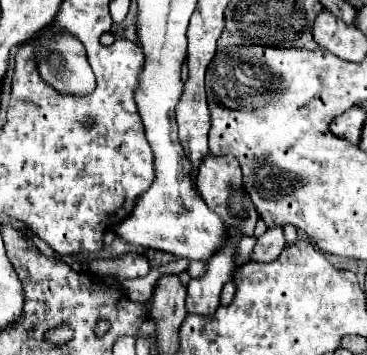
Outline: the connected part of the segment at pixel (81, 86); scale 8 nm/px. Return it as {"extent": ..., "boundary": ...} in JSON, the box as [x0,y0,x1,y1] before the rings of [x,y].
{"extent":[35,29,97,97],"boundary":[[[47,29],[35,39],[35,43],[37,43],[37,51],[43,53],[43,57],[37,61],[39,73],[53,89],[65,95],[81,95],[81,97],[93,93],[97,81],[93,77],[93,71],[85,57],[85,47],[81,45],[81,41],[77,41],[75,37],[69,37],[69,33],[53,33],[51,29]]]}

